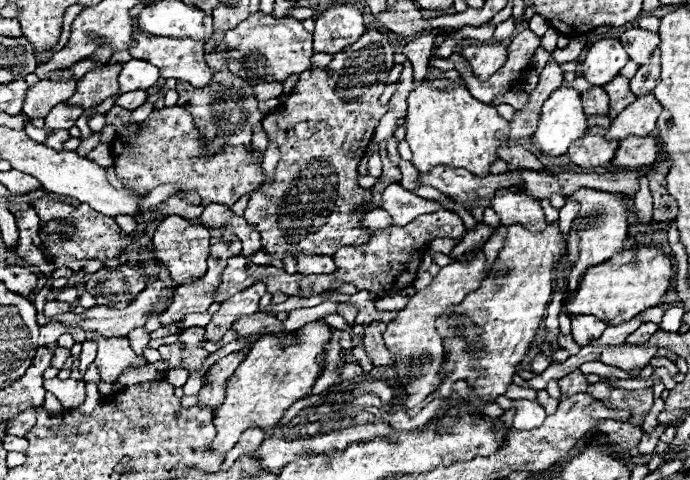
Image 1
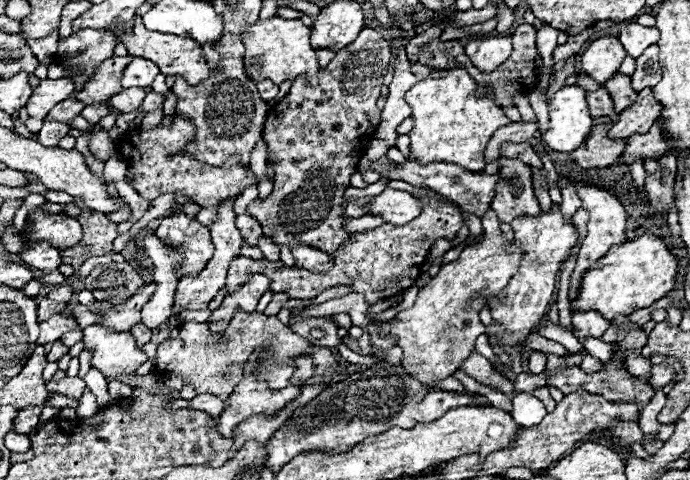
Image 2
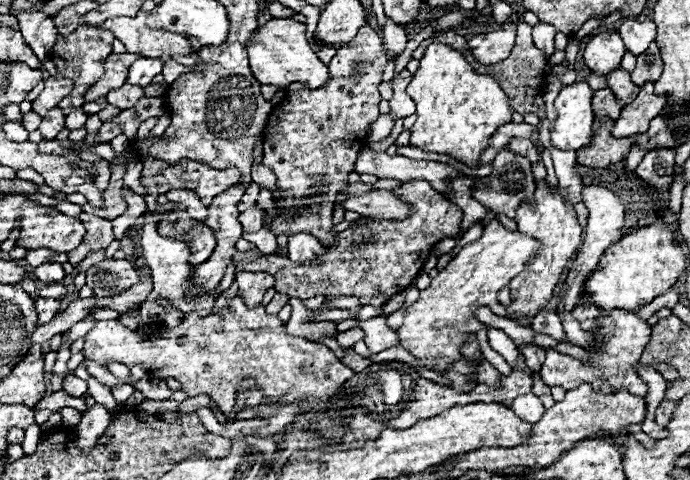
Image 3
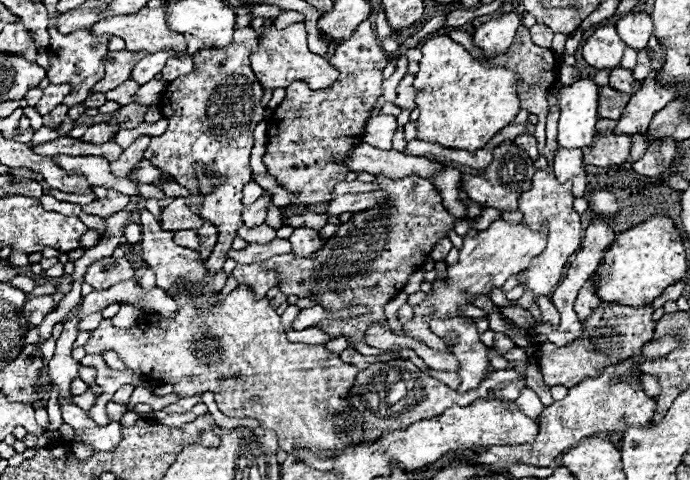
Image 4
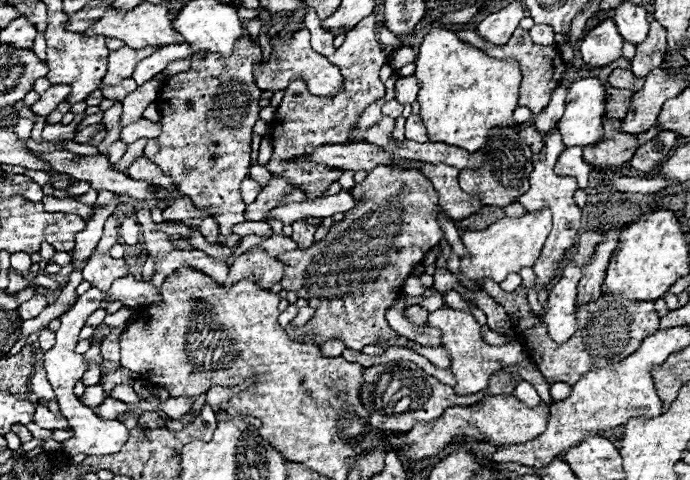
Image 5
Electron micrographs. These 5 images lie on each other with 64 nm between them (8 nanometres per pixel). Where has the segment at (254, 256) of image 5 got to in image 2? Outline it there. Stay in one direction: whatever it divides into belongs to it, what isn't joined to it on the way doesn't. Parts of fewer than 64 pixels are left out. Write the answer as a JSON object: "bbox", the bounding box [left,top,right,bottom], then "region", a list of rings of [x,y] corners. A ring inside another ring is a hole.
{"bbox":[210,274,270,332],"region":[[[250,274],[248,280],[232,294],[228,294],[220,308],[216,308],[210,314],[210,322],[212,324],[212,332],[222,332],[228,326],[228,320],[232,318],[232,314],[242,308],[246,312],[254,312],[256,304],[260,300],[260,296],[270,288],[270,278],[266,274]]]}

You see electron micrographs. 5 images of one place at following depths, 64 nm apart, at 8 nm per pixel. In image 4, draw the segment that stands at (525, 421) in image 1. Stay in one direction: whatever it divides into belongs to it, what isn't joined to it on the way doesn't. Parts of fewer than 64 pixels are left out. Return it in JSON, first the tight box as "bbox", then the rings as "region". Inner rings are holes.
{"bbox":[516,386,542,418],"region":[[[524,386],[522,390],[520,390],[520,396],[516,398],[516,404],[520,406],[520,410],[526,414],[526,416],[530,416],[530,418],[538,418],[540,416],[540,412],[542,412],[542,402],[540,402],[540,398],[536,396],[536,392],[532,392],[528,386]]]}

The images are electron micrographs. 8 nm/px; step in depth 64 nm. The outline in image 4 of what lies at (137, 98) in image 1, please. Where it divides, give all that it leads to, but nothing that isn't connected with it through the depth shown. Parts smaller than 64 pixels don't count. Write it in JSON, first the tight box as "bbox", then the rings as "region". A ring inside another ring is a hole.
{"bbox":[106,80,140,106],"region":[[[126,80],[124,84],[120,84],[118,88],[114,88],[114,90],[110,90],[110,92],[106,92],[106,100],[114,100],[114,102],[118,102],[120,106],[124,106],[124,104],[130,104],[132,102],[132,96],[136,94],[136,90],[138,90],[140,86],[138,84],[134,84],[134,80]]]}

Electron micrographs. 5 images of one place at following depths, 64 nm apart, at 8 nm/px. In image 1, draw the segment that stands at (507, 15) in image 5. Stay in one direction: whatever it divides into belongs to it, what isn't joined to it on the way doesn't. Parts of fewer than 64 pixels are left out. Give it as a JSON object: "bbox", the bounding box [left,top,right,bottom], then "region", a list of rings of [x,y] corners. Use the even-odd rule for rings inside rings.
{"bbox":[462,42,508,80],"region":[[[498,42],[498,44],[478,44],[478,46],[466,46],[462,50],[462,56],[470,62],[474,74],[482,80],[486,76],[492,76],[508,56],[508,44]]]}

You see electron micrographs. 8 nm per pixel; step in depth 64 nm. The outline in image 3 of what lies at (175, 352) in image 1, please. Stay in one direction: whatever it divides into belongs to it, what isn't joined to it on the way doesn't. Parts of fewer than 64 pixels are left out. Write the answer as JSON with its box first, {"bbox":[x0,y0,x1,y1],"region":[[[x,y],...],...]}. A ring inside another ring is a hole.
{"bbox":[84,296,352,440],"region":[[[240,296],[230,298],[228,304],[230,306],[226,314],[230,316],[210,314],[206,318],[200,318],[198,314],[186,314],[174,328],[168,328],[166,324],[152,324],[152,332],[148,338],[142,338],[138,332],[124,327],[118,320],[100,320],[86,336],[84,356],[90,360],[98,360],[104,366],[108,360],[122,362],[128,368],[144,364],[148,374],[152,374],[154,378],[176,378],[182,384],[180,390],[188,396],[210,394],[224,414],[232,412],[240,382],[236,380],[236,384],[216,384],[216,378],[252,378],[256,380],[256,388],[262,390],[264,396],[276,398],[276,402],[258,408],[244,408],[236,414],[238,420],[266,418],[278,408],[298,402],[300,412],[296,416],[310,414],[314,432],[318,432],[324,440],[342,440],[344,432],[348,430],[348,418],[332,420],[330,416],[326,416],[328,412],[320,412],[316,410],[316,406],[326,402],[326,380],[328,386],[334,388],[332,384],[348,380],[348,376],[344,374],[338,378],[336,372],[352,370],[344,366],[328,346],[286,334],[284,322],[278,320],[278,316],[274,314],[266,314],[264,306],[250,308]]]}

